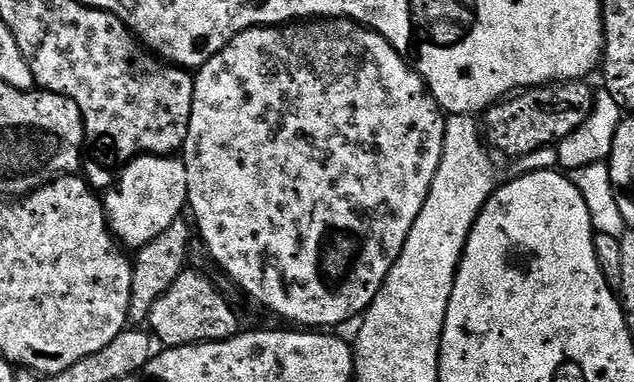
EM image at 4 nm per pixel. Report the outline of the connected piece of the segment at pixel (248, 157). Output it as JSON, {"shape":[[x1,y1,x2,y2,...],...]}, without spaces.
{"shape":[[306,18,301,22,291,22,281,26,259,26,256,28,246,28,236,38,232,38,224,46,224,50,218,53,197,69,194,76,194,101,192,102,192,114,190,115,190,125,188,126,188,138,183,146,180,158,188,170,188,208,194,211,193,223,196,230,202,234,206,242,206,248,210,251,215,262,244,288,248,295,259,300,266,307,271,308,278,316,283,316,286,320,292,320,293,325,305,326,310,330,326,330,329,324,342,324,345,320,350,320,353,316,361,317,369,308,370,303,378,297,378,292,382,288,386,275,392,270,392,266,398,260,398,255,404,250,404,242,408,242,408,234,412,230,412,222,420,214,424,202,428,198,428,190,432,186,432,178,436,178,436,170,440,166,442,157,442,147,444,146,444,134,446,133,446,120,438,103,434,101,434,95,427,89,426,82,419,74,417,67,407,57,402,56,392,45,387,42,373,28,368,28,364,24,349,18]]}

